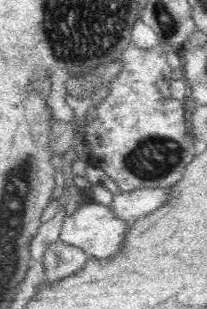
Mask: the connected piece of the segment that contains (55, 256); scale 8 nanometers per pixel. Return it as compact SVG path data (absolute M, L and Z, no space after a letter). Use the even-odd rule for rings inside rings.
M51 243L45 253L43 264L45 269L44 281L54 282L73 275L87 263L89 257L81 249L71 247L69 253L57 253L57 244ZM77 253L77 255L73 255Z

